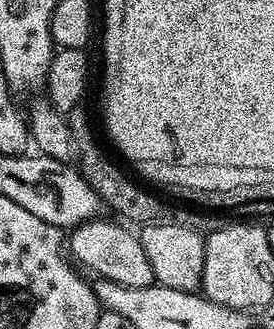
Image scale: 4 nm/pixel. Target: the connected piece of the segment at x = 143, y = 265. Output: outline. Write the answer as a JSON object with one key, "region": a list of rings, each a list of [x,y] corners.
{"region":[[[92,220],[82,222],[69,234],[69,254],[84,271],[93,273],[105,282],[116,282],[129,288],[145,288],[155,282],[153,264],[149,264],[149,256],[145,254],[143,239],[138,233],[130,234],[126,225],[115,222]]]}

